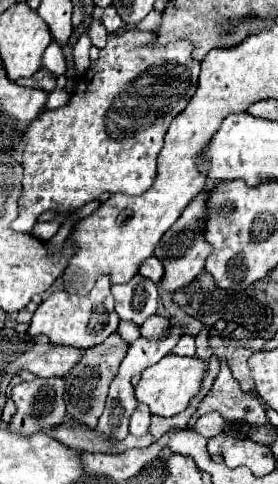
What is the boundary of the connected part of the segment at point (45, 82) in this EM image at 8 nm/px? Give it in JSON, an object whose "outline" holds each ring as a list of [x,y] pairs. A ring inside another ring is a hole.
{"outline":[[[41,68],[37,74],[33,74],[31,78],[21,78],[17,82],[19,86],[27,86],[27,88],[37,88],[37,90],[43,90],[43,92],[53,92],[55,88],[55,78],[51,74],[47,74],[45,68]]]}

